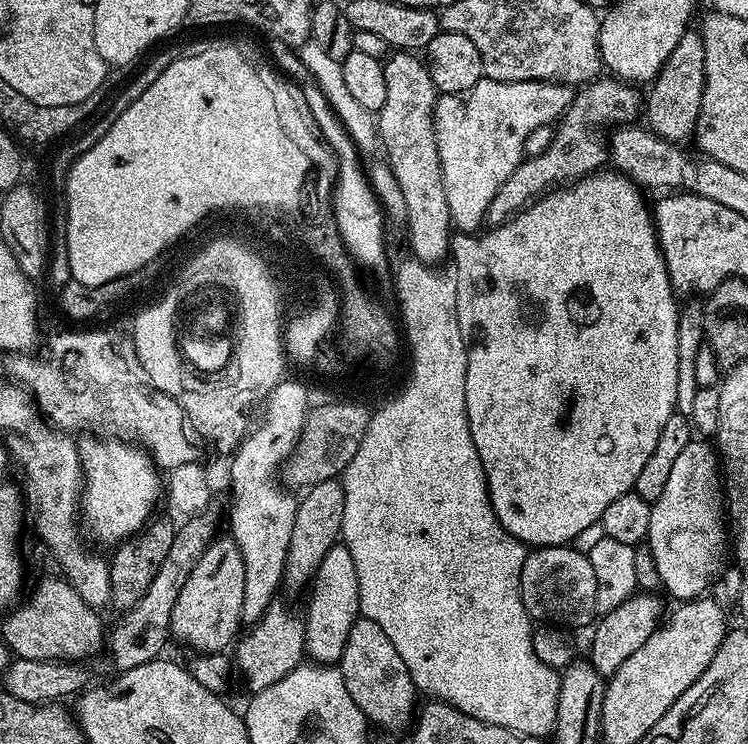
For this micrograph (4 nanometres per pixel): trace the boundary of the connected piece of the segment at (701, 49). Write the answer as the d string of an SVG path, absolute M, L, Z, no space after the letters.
M697 29L686 30L649 89L644 100L644 115L648 118L646 122L651 131L673 143L689 141L695 133L705 90L705 44Z

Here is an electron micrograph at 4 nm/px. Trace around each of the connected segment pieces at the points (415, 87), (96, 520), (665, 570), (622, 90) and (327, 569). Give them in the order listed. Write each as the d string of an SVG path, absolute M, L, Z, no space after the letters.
M396 50L383 61L386 74L386 104L378 113L376 131L382 152L386 157L388 169L394 174L398 182L398 190L402 190L402 202L406 202L406 233L408 232L408 244L412 247L411 255L423 264L439 265L443 256L447 257L450 245L454 240L454 225L450 206L446 202L446 186L442 174L442 162L440 161L440 143L436 140L436 131L432 115L436 109L436 97L438 95L434 82L428 73L427 63L420 60L419 55L408 50Z
M96 438L100 440L80 440L78 444L78 449L80 451L80 471L82 473L82 491L80 494L80 506L78 509L79 515L82 517L82 524L85 529L88 528L92 532L96 532L96 536L98 539L101 540L104 544L110 544L110 546L116 546L120 544L121 541L127 540L128 537L132 537L137 532L140 531L146 524L148 524L150 517L156 511L156 503L158 505L161 503L162 500L162 480L156 475L158 475L158 469L152 459L151 456L148 455L147 452L144 451L143 448L137 446L135 443L132 442L125 442L123 439L120 438Z
M693 438L686 446L686 450L682 450L682 455L674 461L670 479L662 490L662 498L652 503L647 544L648 552L652 555L652 564L656 567L656 576L664 583L665 590L676 599L676 602L687 602L703 597L720 578L726 567L724 551L727 548L729 551L730 536L726 531L726 496L722 491L718 452L707 439Z
M597 78L587 86L581 87L572 97L572 105L559 121L552 141L537 154L533 160L521 159L520 165L500 184L500 189L488 207L486 217L489 225L505 224L517 212L528 207L533 200L544 195L545 192L557 186L575 184L584 176L589 176L597 170L603 169L606 164L606 148L598 137L592 133L595 124L612 124L611 126L624 126L636 116L642 108L642 96L631 83L625 83L617 78Z
M337 542L326 550L322 562L310 581L312 593L308 596L308 613L303 613L304 650L309 661L321 666L337 663L346 644L350 626L361 619L360 595L358 594L358 570L354 558L343 542Z

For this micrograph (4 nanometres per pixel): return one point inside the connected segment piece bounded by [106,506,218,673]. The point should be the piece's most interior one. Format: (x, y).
(139, 636)

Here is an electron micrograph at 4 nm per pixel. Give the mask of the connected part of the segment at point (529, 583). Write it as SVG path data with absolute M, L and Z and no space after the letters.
M576 546L537 548L529 551L522 566L520 593L533 621L543 622L548 626L591 625L598 616L598 581L594 579L594 566L590 566L587 555Z

